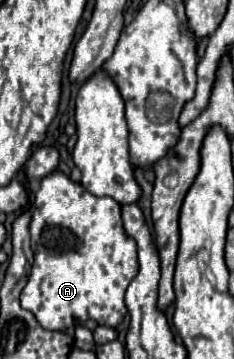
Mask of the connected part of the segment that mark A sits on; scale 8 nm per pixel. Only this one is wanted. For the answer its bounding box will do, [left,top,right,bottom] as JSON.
[21,171,139,331]

